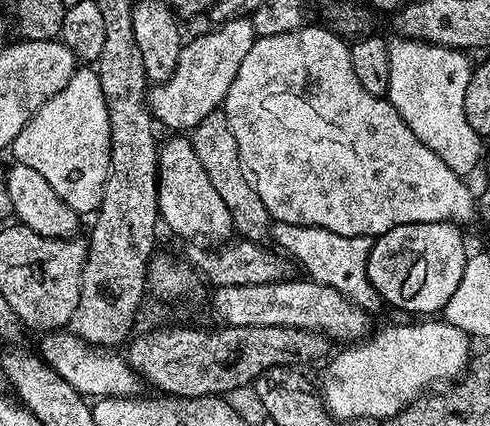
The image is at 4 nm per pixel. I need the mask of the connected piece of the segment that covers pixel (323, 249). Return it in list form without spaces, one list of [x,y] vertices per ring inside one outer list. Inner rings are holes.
[[[276,223],[270,231],[271,238],[276,238],[275,246],[287,253],[301,268],[306,270],[307,278],[314,283],[330,285],[330,289],[338,289],[354,305],[358,305],[369,313],[375,313],[382,307],[378,292],[370,285],[366,265],[370,257],[372,239],[366,235],[339,235],[321,227],[299,227],[289,223]]]

